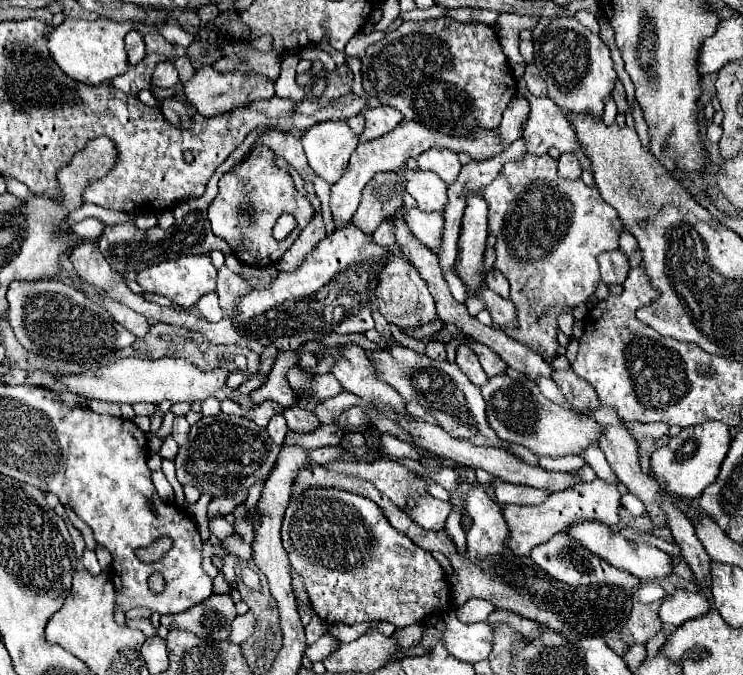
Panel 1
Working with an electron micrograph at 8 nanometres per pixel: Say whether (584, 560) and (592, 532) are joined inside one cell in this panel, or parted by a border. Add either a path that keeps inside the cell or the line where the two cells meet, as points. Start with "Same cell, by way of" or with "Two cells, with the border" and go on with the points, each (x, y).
Two cells, with the border (568, 533), (569, 536), (576, 538), (593, 554), (600, 556), (603, 560), (607, 560), (609, 564), (630, 572), (634, 577), (637, 576)

